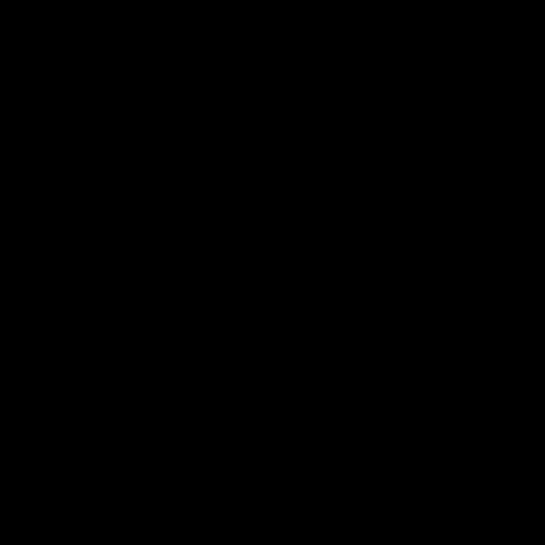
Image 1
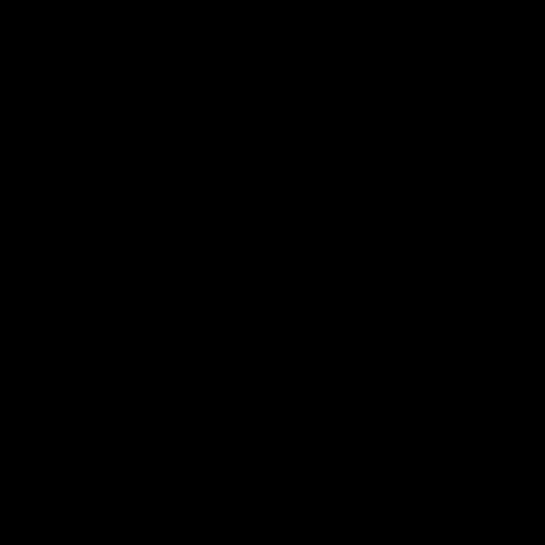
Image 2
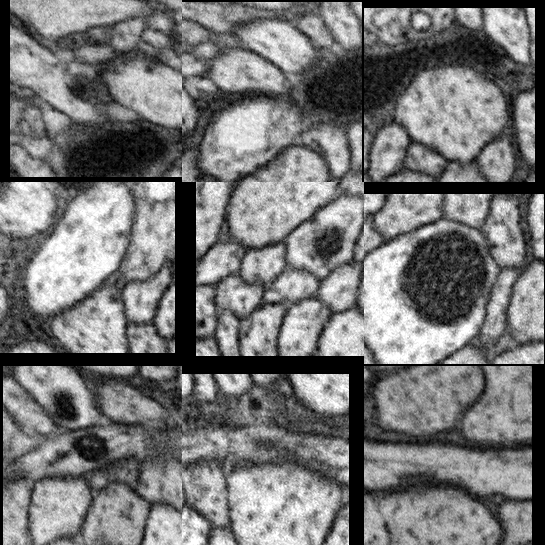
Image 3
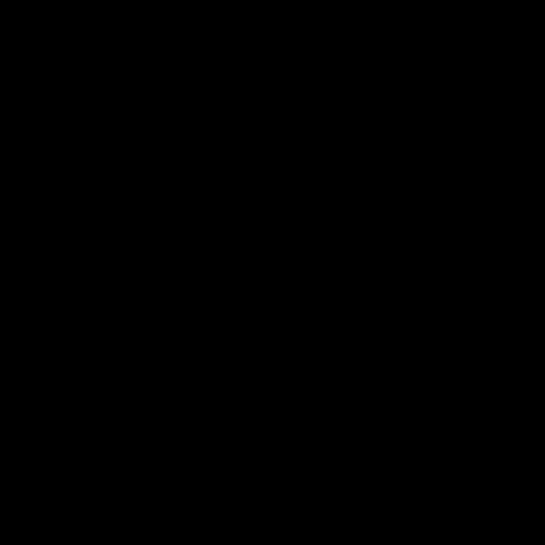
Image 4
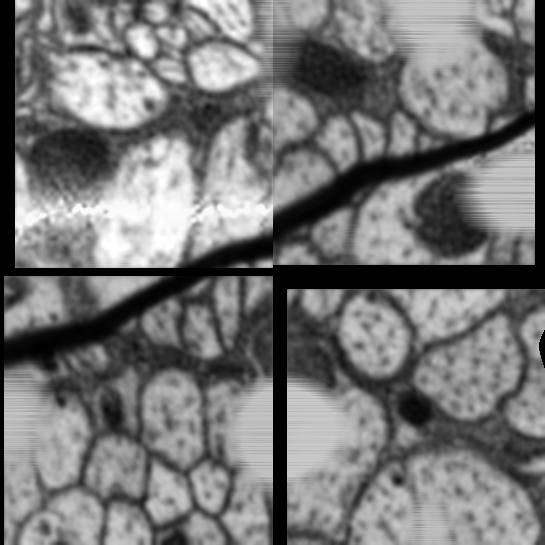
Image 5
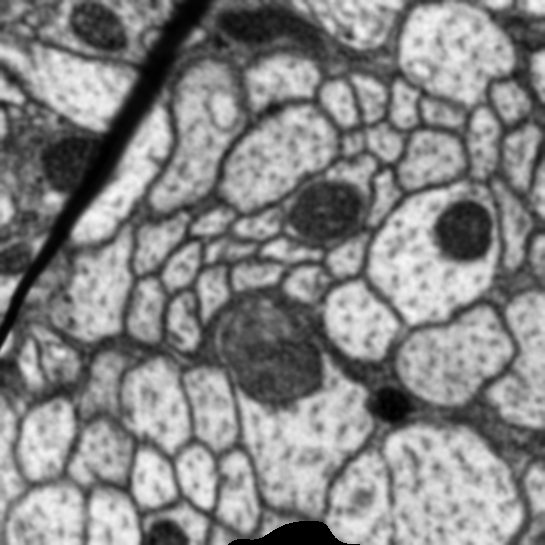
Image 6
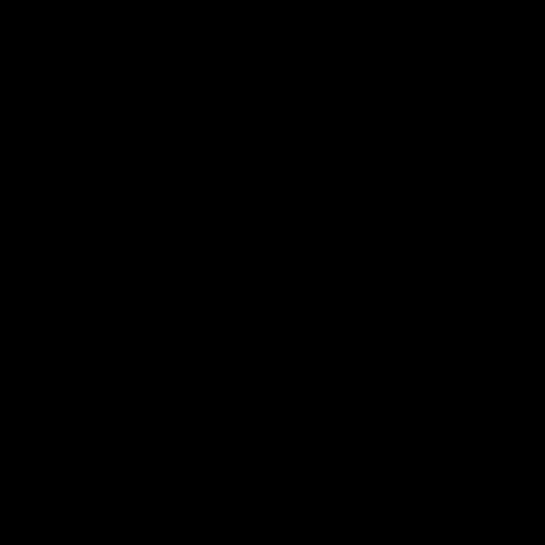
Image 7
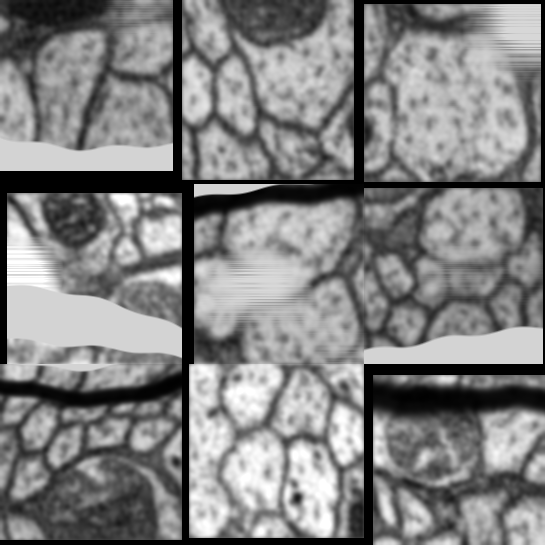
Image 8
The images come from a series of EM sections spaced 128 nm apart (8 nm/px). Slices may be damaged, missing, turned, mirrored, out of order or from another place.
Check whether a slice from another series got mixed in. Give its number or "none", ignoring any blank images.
none

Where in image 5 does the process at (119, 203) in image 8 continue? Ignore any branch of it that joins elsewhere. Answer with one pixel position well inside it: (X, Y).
(144, 39)

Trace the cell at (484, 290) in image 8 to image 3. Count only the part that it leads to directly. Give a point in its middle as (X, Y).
(420, 158)

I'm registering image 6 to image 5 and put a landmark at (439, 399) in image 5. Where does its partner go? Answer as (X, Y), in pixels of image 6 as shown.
(417, 394)

